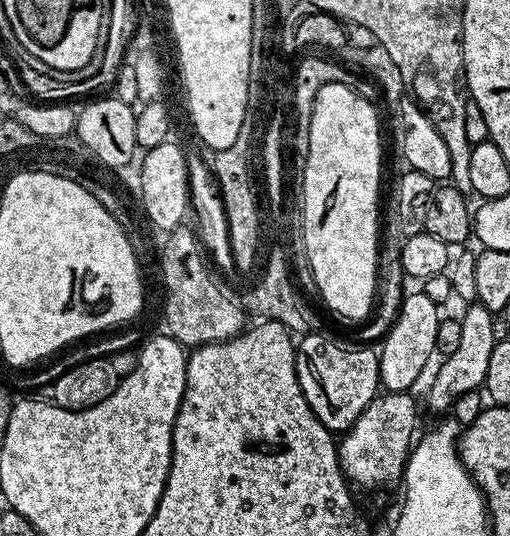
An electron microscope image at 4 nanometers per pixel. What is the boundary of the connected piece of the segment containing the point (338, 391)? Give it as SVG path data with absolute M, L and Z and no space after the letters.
M306 334L297 341L294 361L300 390L316 418L332 434L345 433L380 392L378 352L370 348L345 348L319 334Z

